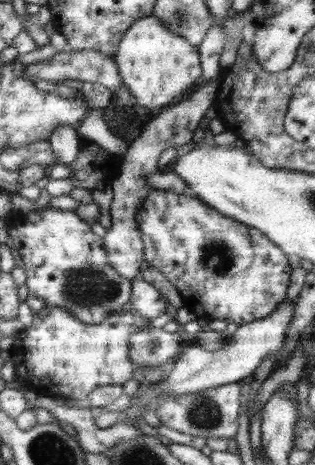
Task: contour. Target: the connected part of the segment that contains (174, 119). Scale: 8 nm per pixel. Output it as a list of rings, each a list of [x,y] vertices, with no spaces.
[[[221,68],[215,77],[200,82],[193,86],[189,93],[176,104],[167,105],[161,111],[151,114],[145,128],[138,134],[133,143],[127,148],[125,158],[119,163],[119,172],[111,181],[114,196],[109,208],[112,224],[103,237],[105,250],[107,250],[107,264],[121,276],[134,279],[139,274],[139,268],[144,260],[143,240],[139,226],[135,222],[137,209],[147,194],[155,191],[155,186],[149,184],[145,175],[158,170],[157,163],[163,150],[167,148],[179,148],[181,145],[192,140],[195,129],[200,126],[200,121],[205,117],[207,109],[212,106],[213,100],[217,97],[218,81],[224,73]]]

